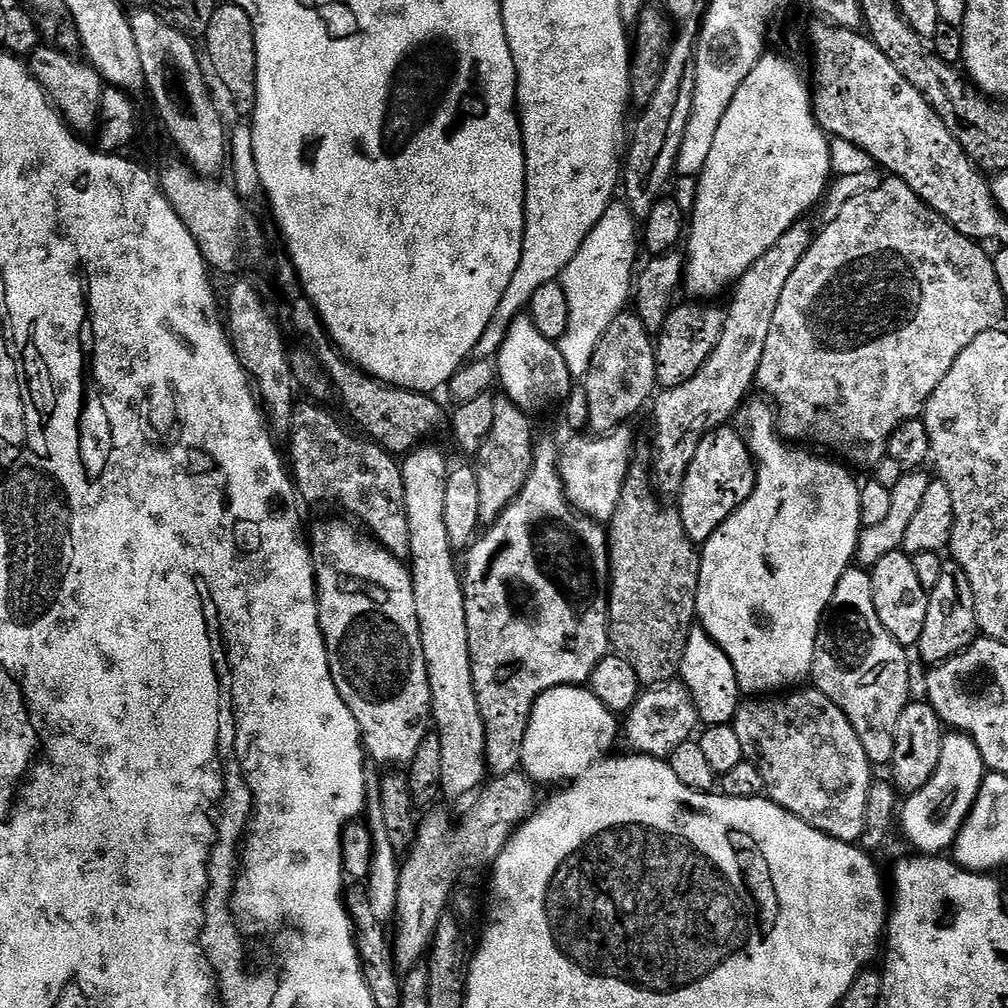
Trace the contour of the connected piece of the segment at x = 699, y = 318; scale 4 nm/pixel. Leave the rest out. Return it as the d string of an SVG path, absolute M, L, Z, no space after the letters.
M692 302L696 304L677 303L666 322L660 327L655 337L656 346L656 382L661 389L682 386L682 382L690 382L698 370L714 354L714 346L718 346L720 329L724 327L725 309L715 308L712 302Z

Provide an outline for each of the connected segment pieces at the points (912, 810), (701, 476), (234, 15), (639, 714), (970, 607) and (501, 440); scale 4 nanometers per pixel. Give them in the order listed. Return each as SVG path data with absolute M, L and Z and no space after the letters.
M949 731L938 758L938 770L934 770L930 782L926 782L920 792L911 793L905 804L903 801L898 816L899 827L904 827L905 838L916 847L913 849L917 853L944 854L947 848L949 851L955 845L956 836L974 806L985 775L982 754L978 752L976 743L963 732Z
M735 427L716 428L706 434L698 446L698 454L694 454L694 462L690 462L690 470L686 470L686 478L678 493L678 511L693 544L703 546L714 530L742 507L754 489L756 462Z
M230 2L221 3L214 10L214 18L210 18L210 26L203 34L202 43L208 47L208 60L221 86L232 95L237 110L244 118L251 117L256 109L258 94L258 58L250 14L246 14L242 6L234 6Z
M673 682L670 684L662 684L659 686L649 687L647 690L641 691L640 697L636 700L636 705L626 714L625 722L622 724L622 736L628 739L628 744L633 753L642 756L654 756L657 758L671 758L674 750L678 750L678 746L682 746L682 742L693 739L697 735L698 727L701 723L698 710L694 706L694 698L690 694L690 690L684 687L683 683Z
M945 559L942 578L938 586L931 588L926 606L926 622L922 622L922 638L914 645L928 666L935 666L965 652L981 635L978 614L974 602L974 590L970 590L970 578L966 570L955 560Z
M496 396L494 406L494 422L490 429L490 438L482 450L474 458L474 467L478 474L478 514L481 525L487 526L497 520L506 510L510 502L526 486L526 478L532 469L532 449L534 435L532 436L533 417L509 400L507 396Z

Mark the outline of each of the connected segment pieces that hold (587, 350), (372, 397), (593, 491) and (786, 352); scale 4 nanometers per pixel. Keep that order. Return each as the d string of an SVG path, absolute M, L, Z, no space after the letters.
M613 202L606 214L598 218L598 226L590 230L586 242L582 242L574 262L566 266L562 283L566 302L570 302L570 326L558 341L558 347L574 378L582 378L588 373L606 326L614 322L618 313L625 311L627 300L629 303L634 288L632 267L636 264L636 244L638 248L636 215L628 209L627 203Z
M335 347L319 349L318 359L323 371L332 381L333 389L340 391L340 400L348 411L348 416L361 428L370 441L375 441L391 454L407 454L421 443L427 432L432 432L440 423L445 423L446 412L432 401L431 395L422 392L409 392L407 388L394 388L383 384L373 376L357 368L351 360L345 358Z
M631 427L615 428L604 436L576 434L573 440L563 441L560 450L560 477L564 483L564 493L572 507L597 522L607 522L614 518L618 502L622 498L624 479L632 468L636 436Z
M888 178L885 184L850 197L841 206L836 220L815 233L810 250L806 250L794 274L790 274L790 282L786 282L786 290L782 290L782 299L778 301L778 310L774 310L774 322L770 325L770 338L766 338L766 354L762 354L755 387L765 392L763 395L774 409L776 431L793 445L811 446L821 453L831 454L853 469L875 470L888 455L888 443L894 430L898 430L902 422L923 417L930 394L934 394L934 390L938 390L938 382L950 374L954 358L958 358L958 354L962 354L962 350L966 350L978 334L986 334L986 330L1001 323L1006 297L1002 294L1002 286L998 286L992 256L980 248L983 247L977 241L964 236L953 224L946 222L946 218L922 202L922 198L918 198L918 194L914 194L914 190L910 190L910 186L901 180Z

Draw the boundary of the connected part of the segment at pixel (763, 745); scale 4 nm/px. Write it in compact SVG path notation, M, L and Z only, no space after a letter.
M808 686L805 692L796 691L800 690L745 699L736 711L732 729L742 742L745 760L758 766L767 799L802 818L802 822L814 826L814 830L822 830L822 834L830 838L855 845L866 826L866 798L874 779L874 765L868 761L866 750L862 750L862 742L858 742L858 734L854 734L854 726L850 726L842 709L834 706L834 702L814 686Z

